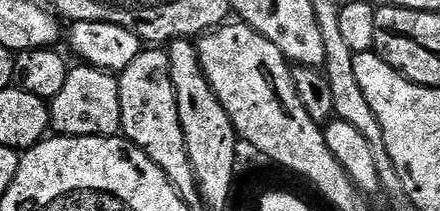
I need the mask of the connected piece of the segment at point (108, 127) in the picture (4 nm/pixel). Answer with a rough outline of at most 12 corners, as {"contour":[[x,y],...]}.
{"contour":[[70,66],[48,100],[54,136],[121,131],[121,84],[98,67]]}

